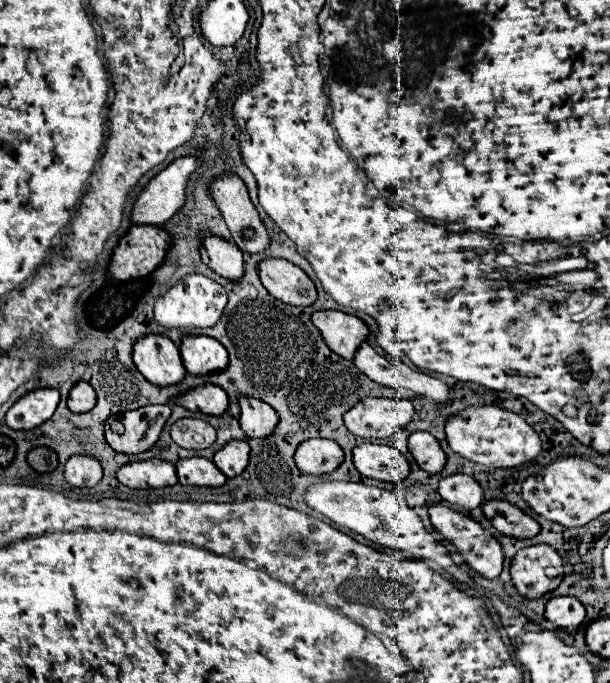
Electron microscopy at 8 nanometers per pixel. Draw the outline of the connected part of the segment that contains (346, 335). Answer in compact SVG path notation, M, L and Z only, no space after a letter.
M327 310L327 312L313 312L311 320L319 328L327 346L343 358L351 360L357 352L357 346L367 342L369 328L361 318L353 314Z

